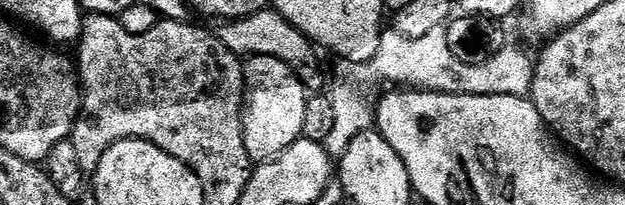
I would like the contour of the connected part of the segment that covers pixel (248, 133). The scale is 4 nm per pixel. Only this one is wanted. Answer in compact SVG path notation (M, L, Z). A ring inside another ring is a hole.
M254 56L252 61L247 69L247 108L243 113L245 142L250 154L265 153L261 155L272 159L302 136L310 94L305 93L298 70L290 62L278 56Z

